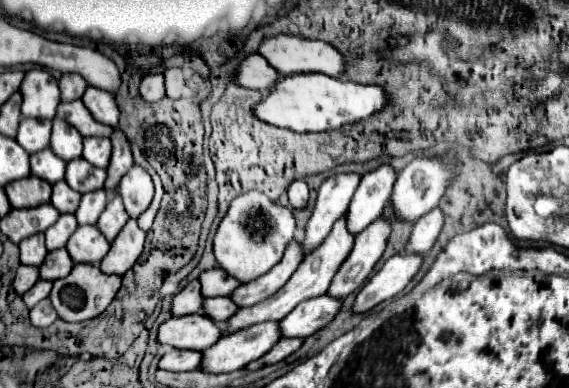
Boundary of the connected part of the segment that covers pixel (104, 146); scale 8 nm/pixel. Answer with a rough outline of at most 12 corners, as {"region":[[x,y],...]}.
{"region":[[84,138],[84,158],[98,168],[110,162],[110,138]]}

